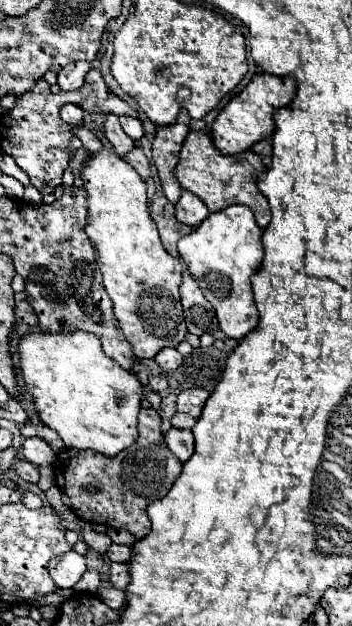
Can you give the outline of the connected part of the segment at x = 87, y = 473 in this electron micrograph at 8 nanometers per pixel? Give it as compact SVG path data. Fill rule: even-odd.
M147 407L139 413L139 437L133 447L111 459L93 451L63 449L55 461L55 483L71 497L71 509L79 519L127 529L135 539L141 539L151 531L151 521L145 513L147 505L167 495L173 481L181 475L181 467L183 463L169 453L169 447L163 441L159 413L153 407ZM87 485L93 485L97 493L83 491Z

